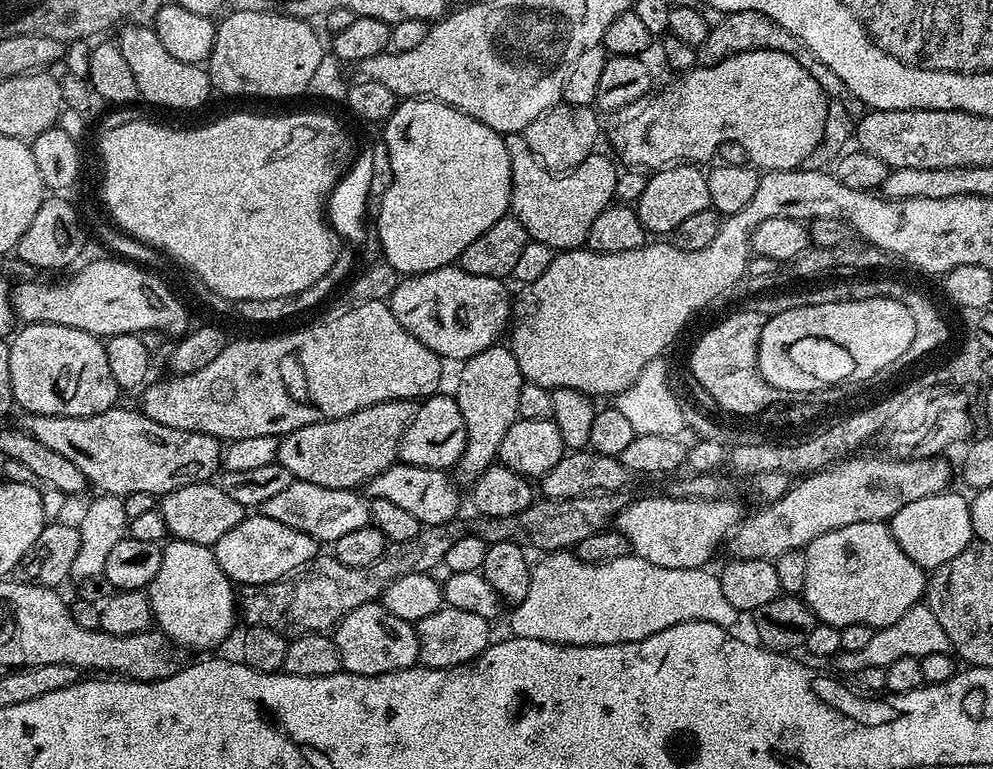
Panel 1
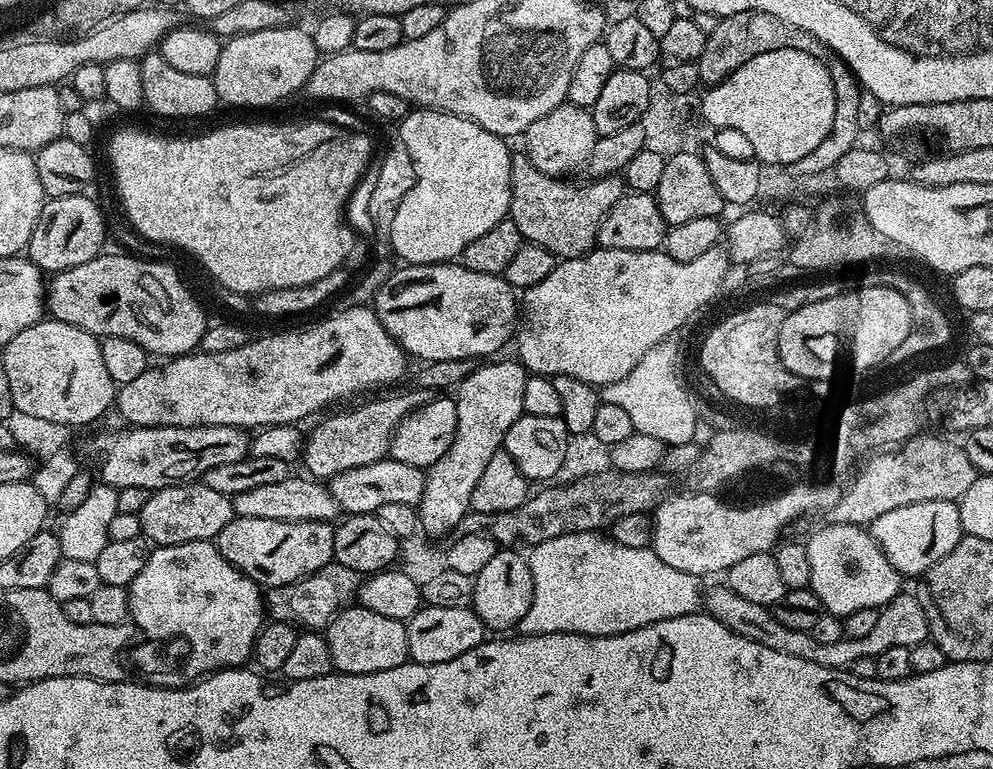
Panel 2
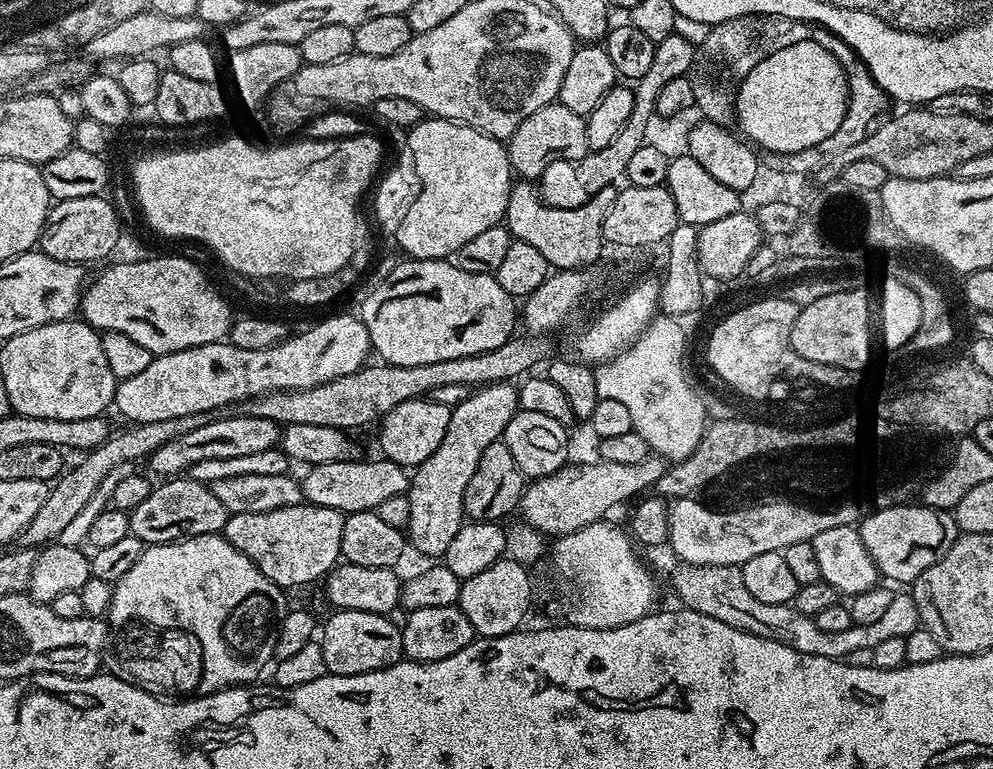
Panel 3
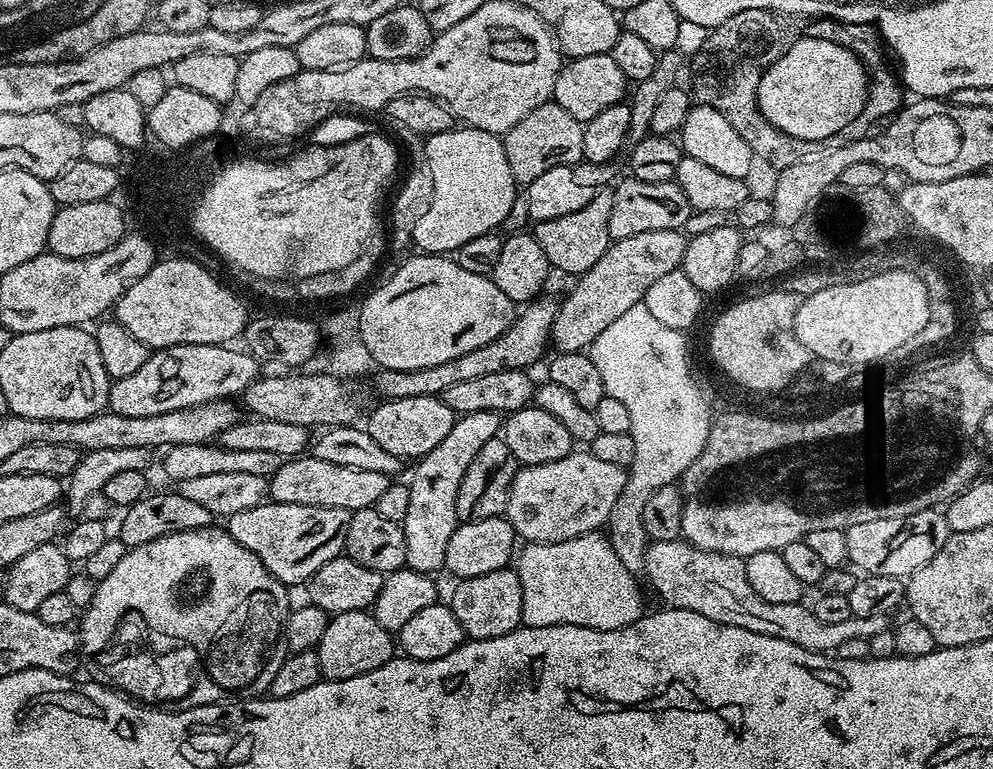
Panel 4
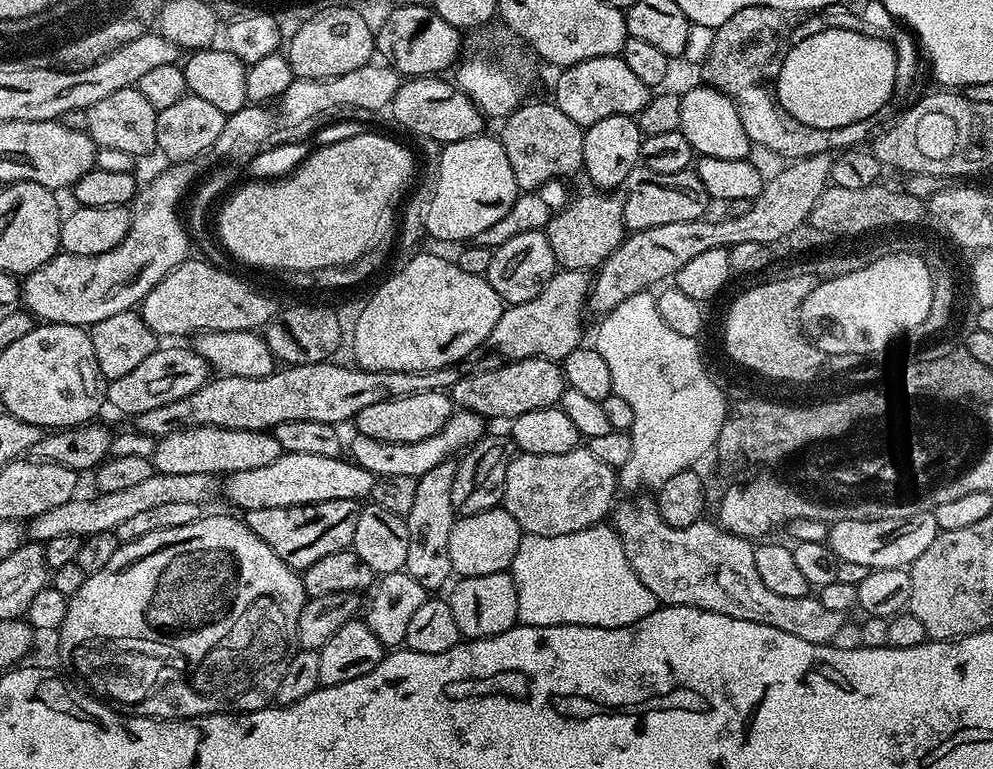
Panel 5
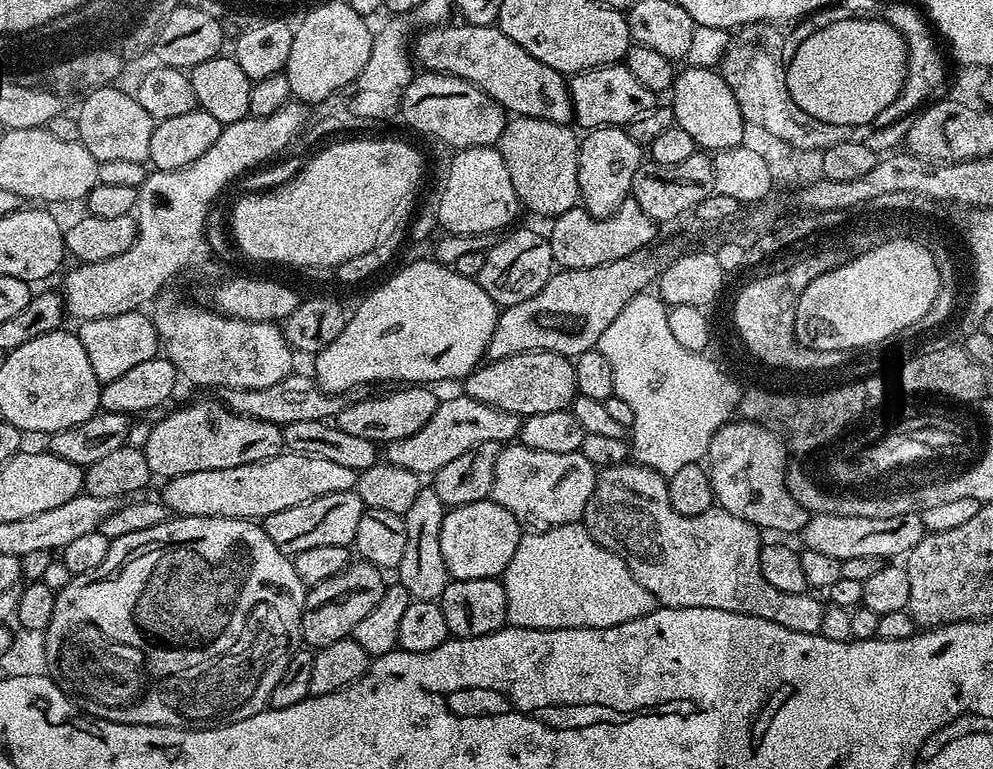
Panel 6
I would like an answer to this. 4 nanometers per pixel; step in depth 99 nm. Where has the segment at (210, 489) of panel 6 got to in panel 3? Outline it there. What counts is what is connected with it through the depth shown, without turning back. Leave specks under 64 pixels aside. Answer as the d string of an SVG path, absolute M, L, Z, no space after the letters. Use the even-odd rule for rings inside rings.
M353 458L309 467L305 471L308 473L302 476L304 500L310 504L326 506L330 510L347 514L373 511L378 506L382 506L386 498L403 496L407 493L410 476L403 466L383 458L359 460Z

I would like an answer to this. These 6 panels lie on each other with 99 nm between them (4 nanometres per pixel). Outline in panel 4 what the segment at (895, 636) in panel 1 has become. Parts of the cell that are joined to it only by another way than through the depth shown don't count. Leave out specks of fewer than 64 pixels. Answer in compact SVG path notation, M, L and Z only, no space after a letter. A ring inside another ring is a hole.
M683 538L649 543L644 554L644 572L667 607L694 610L723 624L733 624L774 638L786 638L788 642L794 642L811 652L832 654L838 646L842 646L842 642L850 642L850 638L869 640L871 636L878 634L878 630L890 627L888 616L851 616L838 622L826 622L818 614L814 614L807 603L766 602L756 593L754 586L750 586L748 571L741 557L707 552Z

